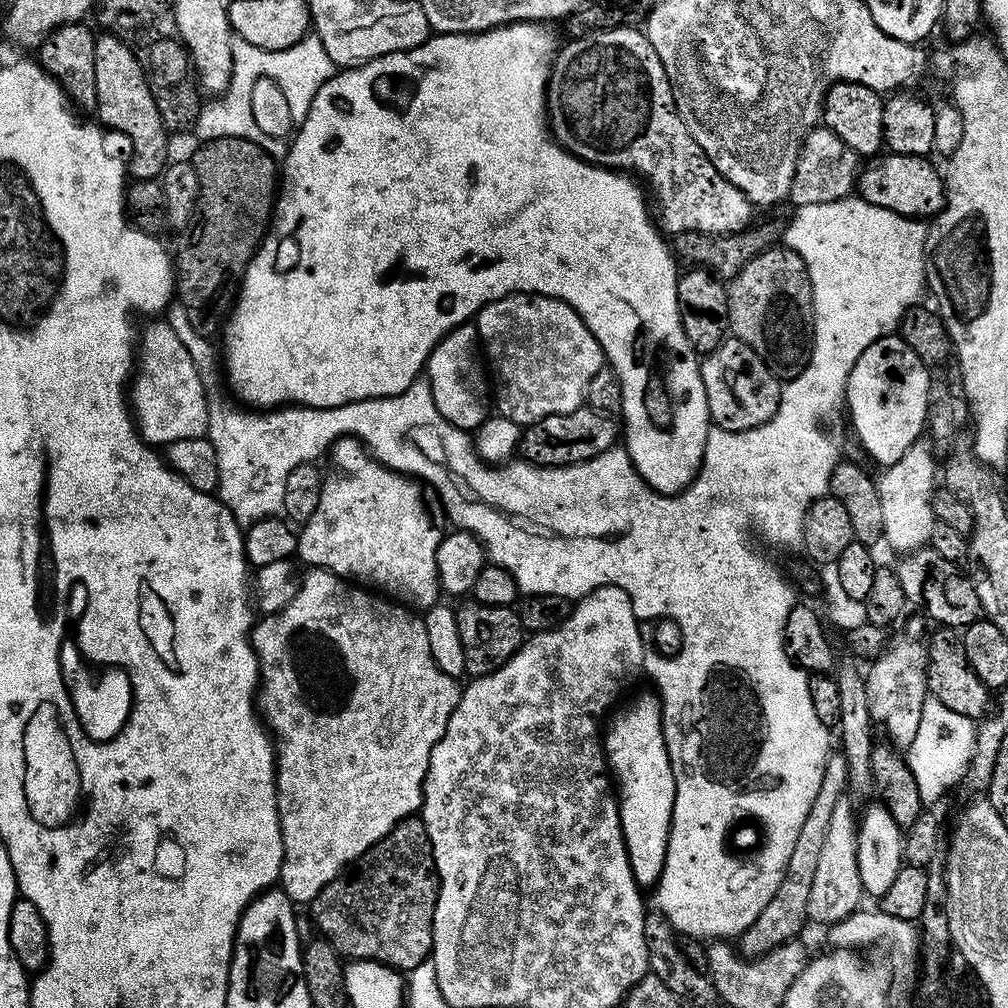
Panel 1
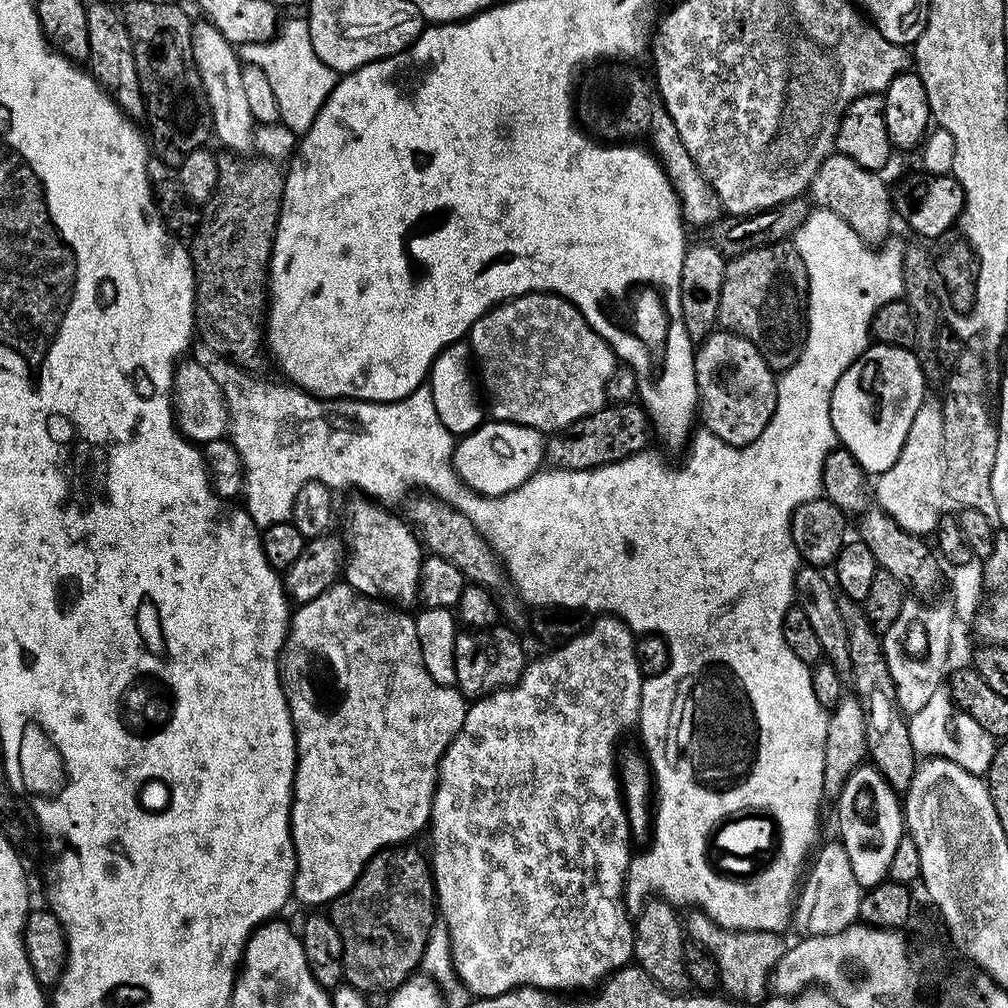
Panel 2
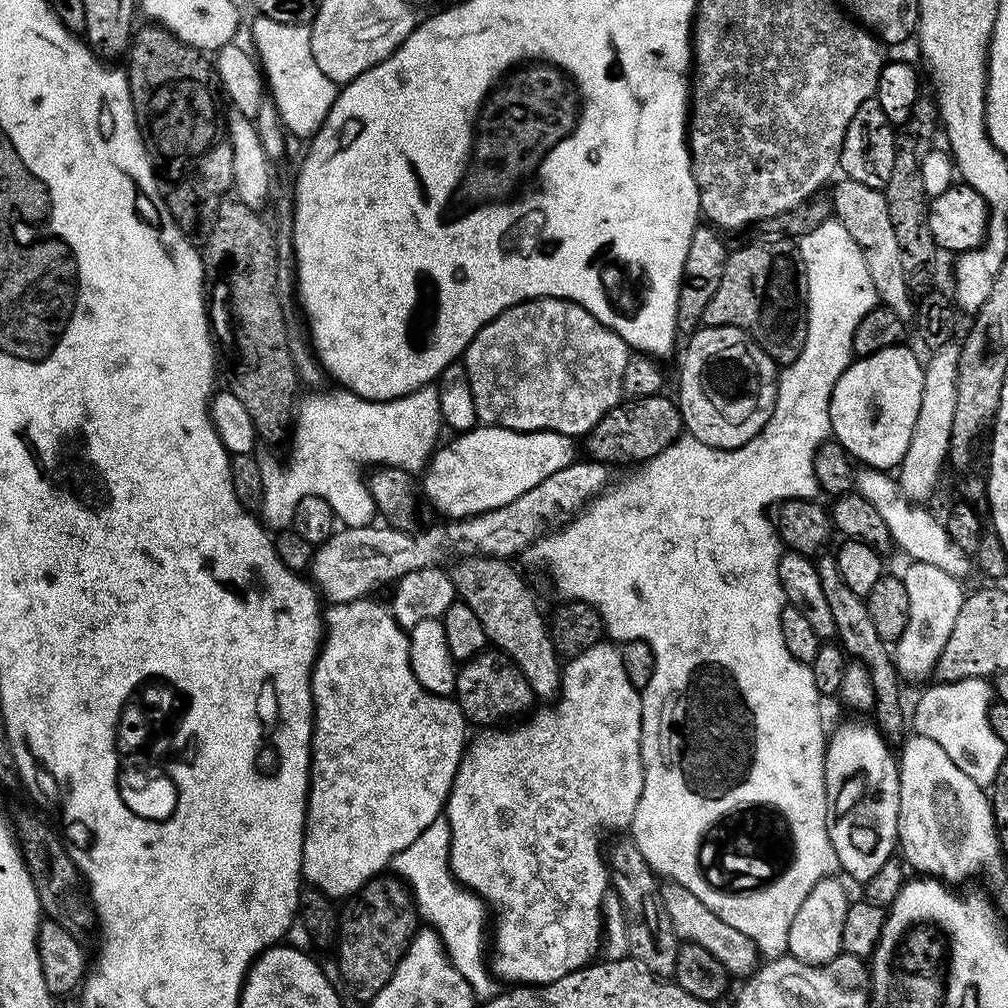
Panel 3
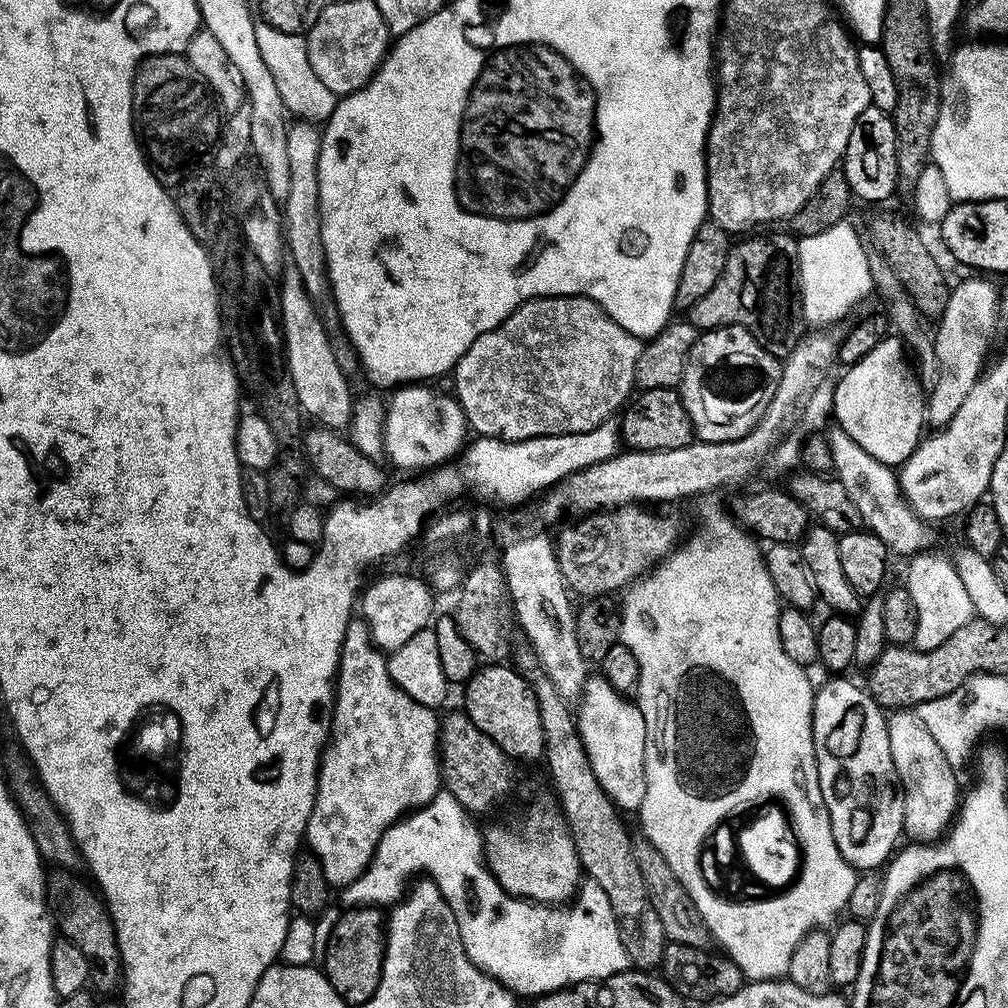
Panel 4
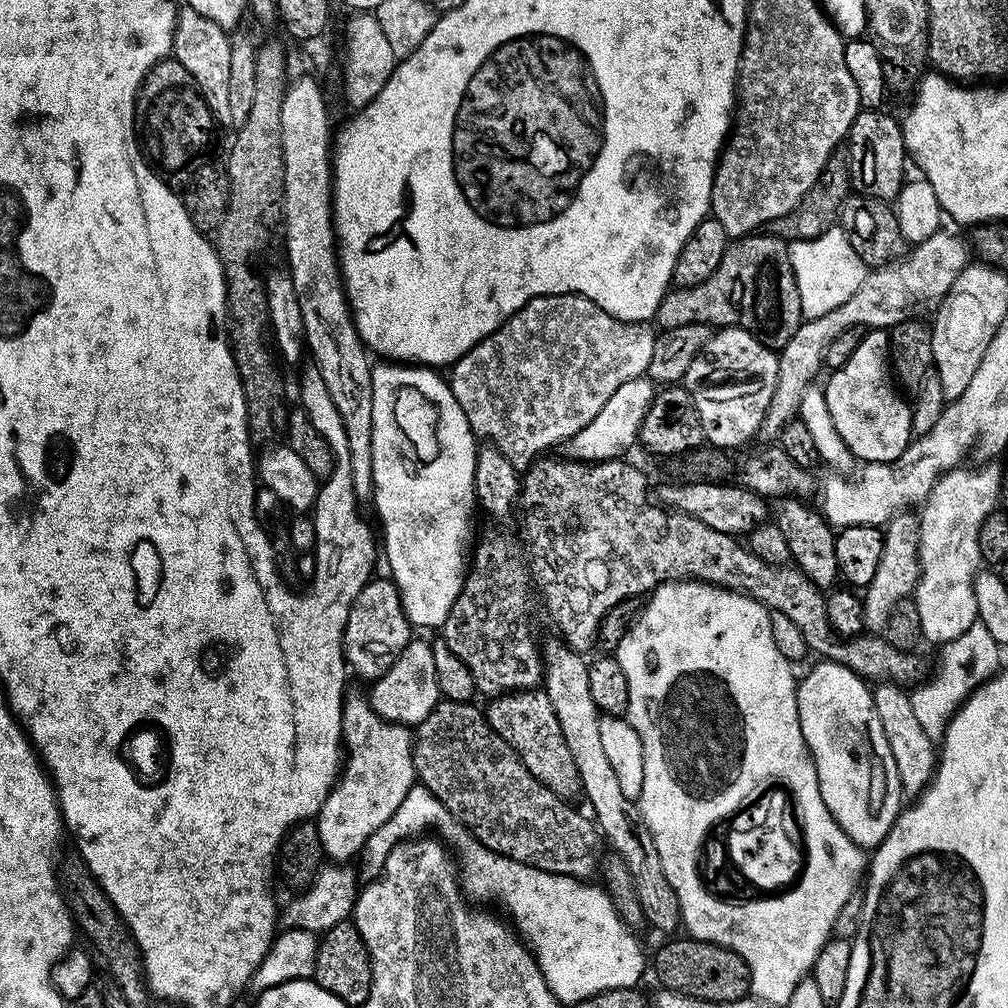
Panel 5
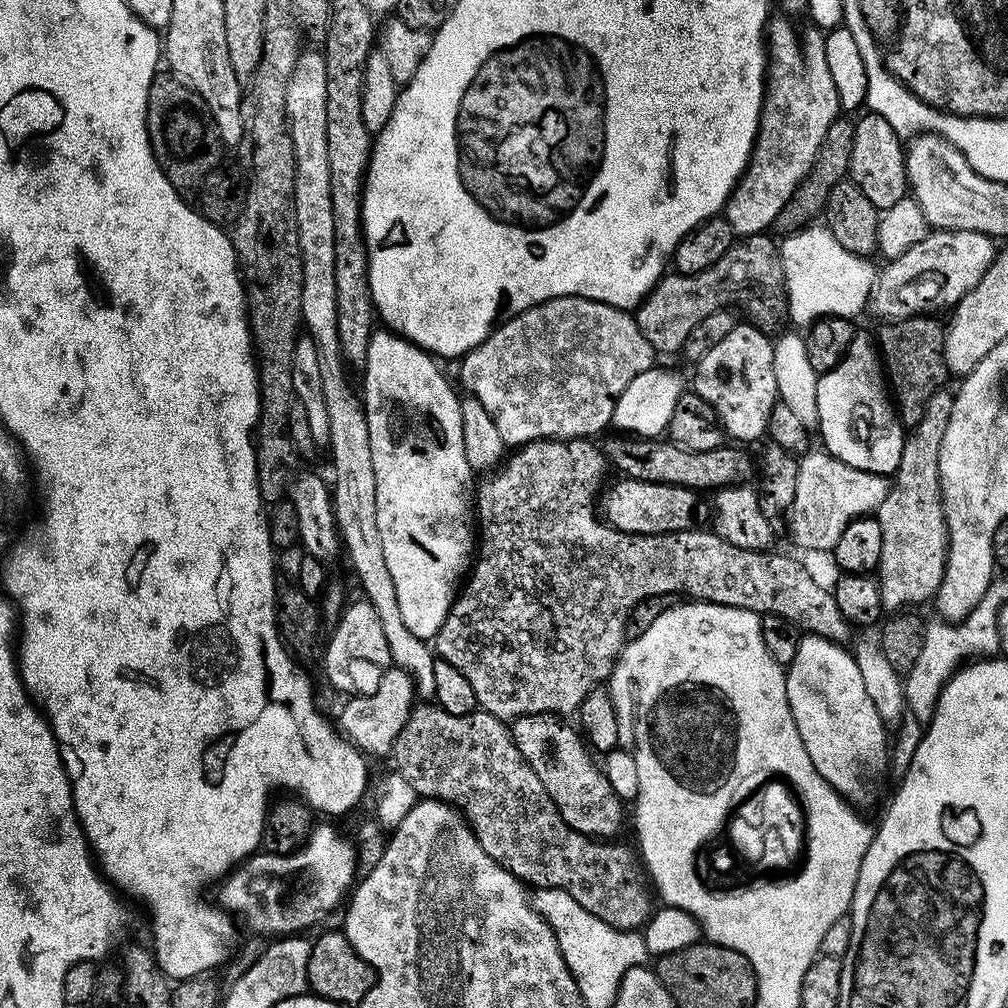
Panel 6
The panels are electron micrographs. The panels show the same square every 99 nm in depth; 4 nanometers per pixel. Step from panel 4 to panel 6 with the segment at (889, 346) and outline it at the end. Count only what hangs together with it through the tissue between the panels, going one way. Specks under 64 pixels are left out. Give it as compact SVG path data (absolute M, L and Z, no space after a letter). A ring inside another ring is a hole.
M864 330L857 331L838 366L834 366L819 377L816 423L818 433L820 432L821 438L824 439L823 447L834 458L846 462L846 466L854 466L858 470L866 470L879 476L888 476L900 467L906 429L900 422L886 383L886 373L882 367L877 341L873 337L871 340Z

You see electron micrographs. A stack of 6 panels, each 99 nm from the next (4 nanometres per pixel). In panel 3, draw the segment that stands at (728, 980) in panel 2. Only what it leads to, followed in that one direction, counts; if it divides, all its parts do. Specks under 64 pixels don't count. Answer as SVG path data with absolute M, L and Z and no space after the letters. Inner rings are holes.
M664 882L659 887L662 904L681 941L701 944L703 948L710 950L710 954L714 954L714 958L718 958L718 962L722 962L722 966L726 966L729 977L747 978L756 971L762 960L761 954L756 948L755 942L746 938L746 934L742 934L742 930L734 930L734 926L726 926L726 922L722 922L722 918L718 918L718 914L714 914L714 910L710 910L710 906L706 906L706 902L702 902L697 896L690 894L690 890L686 890L683 886L675 882Z

